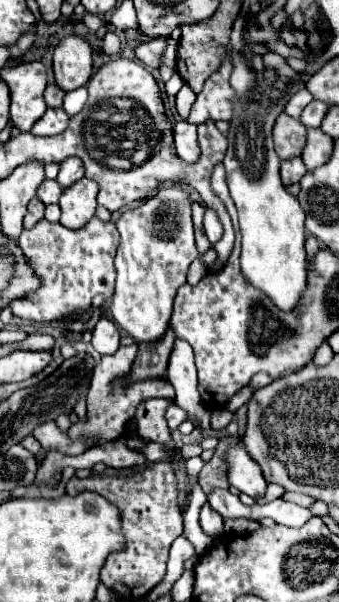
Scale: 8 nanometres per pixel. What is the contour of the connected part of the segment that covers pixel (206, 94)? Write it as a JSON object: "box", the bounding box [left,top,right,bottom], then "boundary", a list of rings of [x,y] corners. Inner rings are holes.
{"box":[189,55,233,125],"boundary":[[[229,55],[223,59],[223,65],[217,73],[213,73],[207,81],[203,91],[197,95],[197,101],[191,109],[189,123],[201,125],[205,121],[219,121],[225,119],[229,121],[233,111],[231,111],[231,97],[233,89],[229,85],[229,75],[231,75],[231,61]]]}

